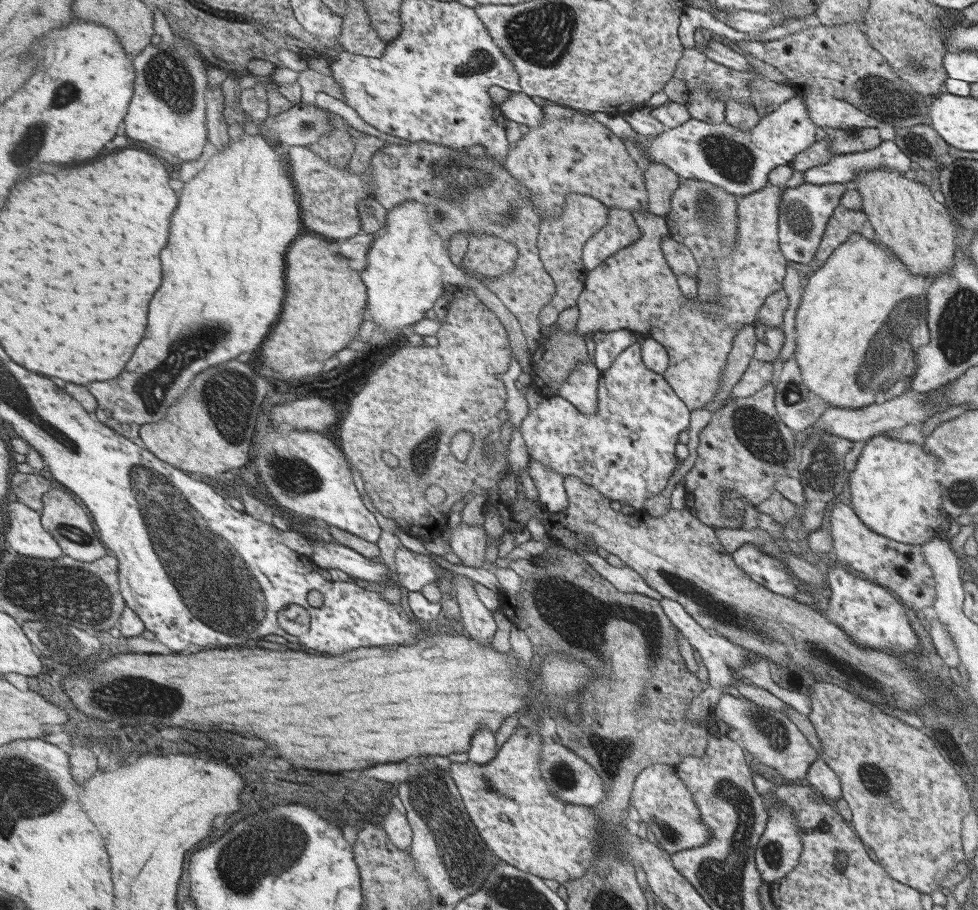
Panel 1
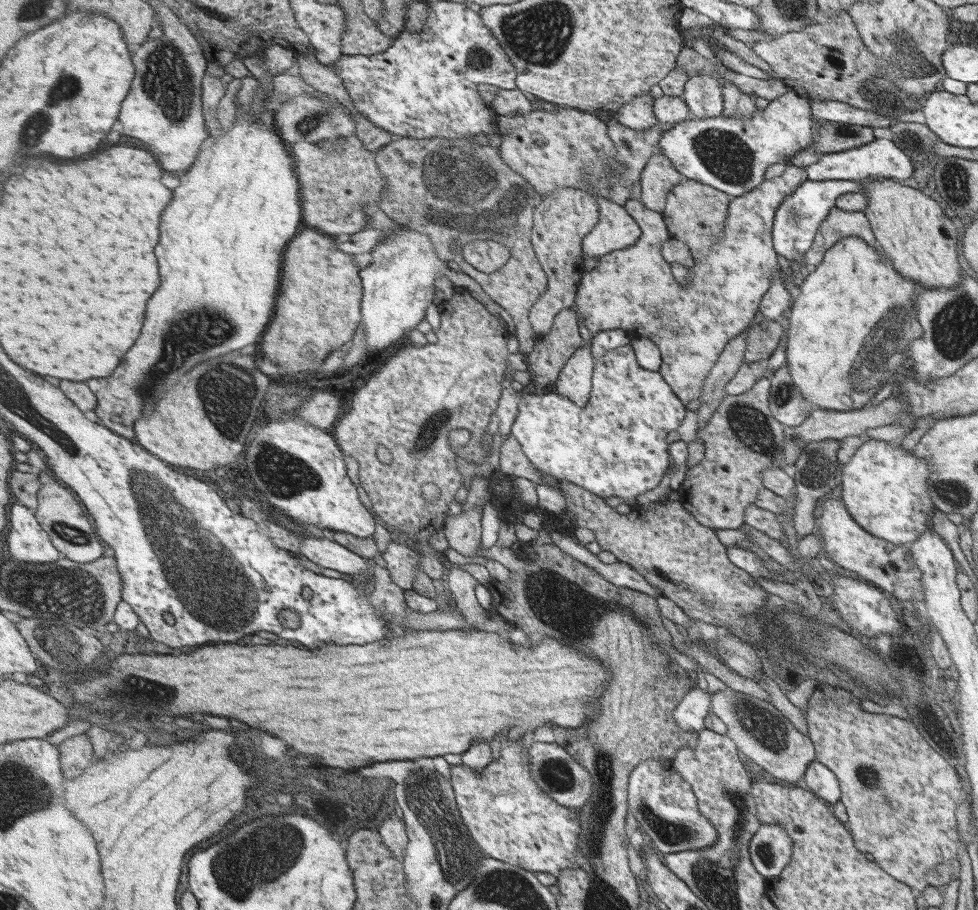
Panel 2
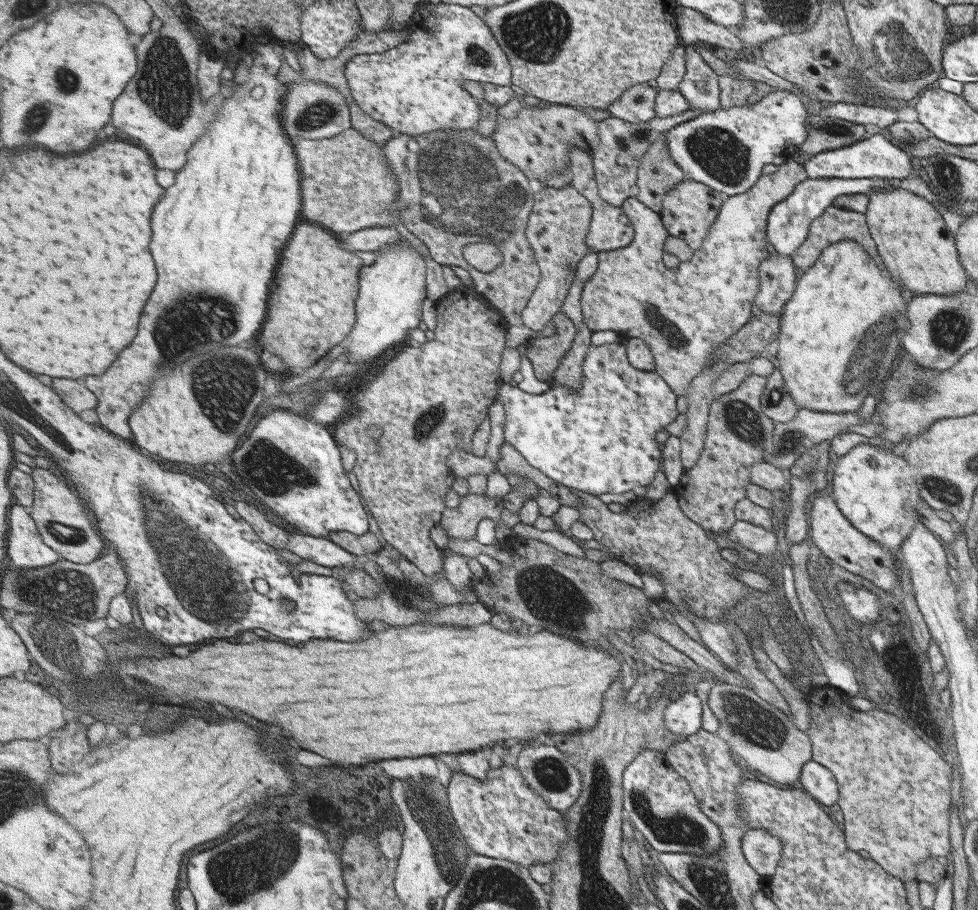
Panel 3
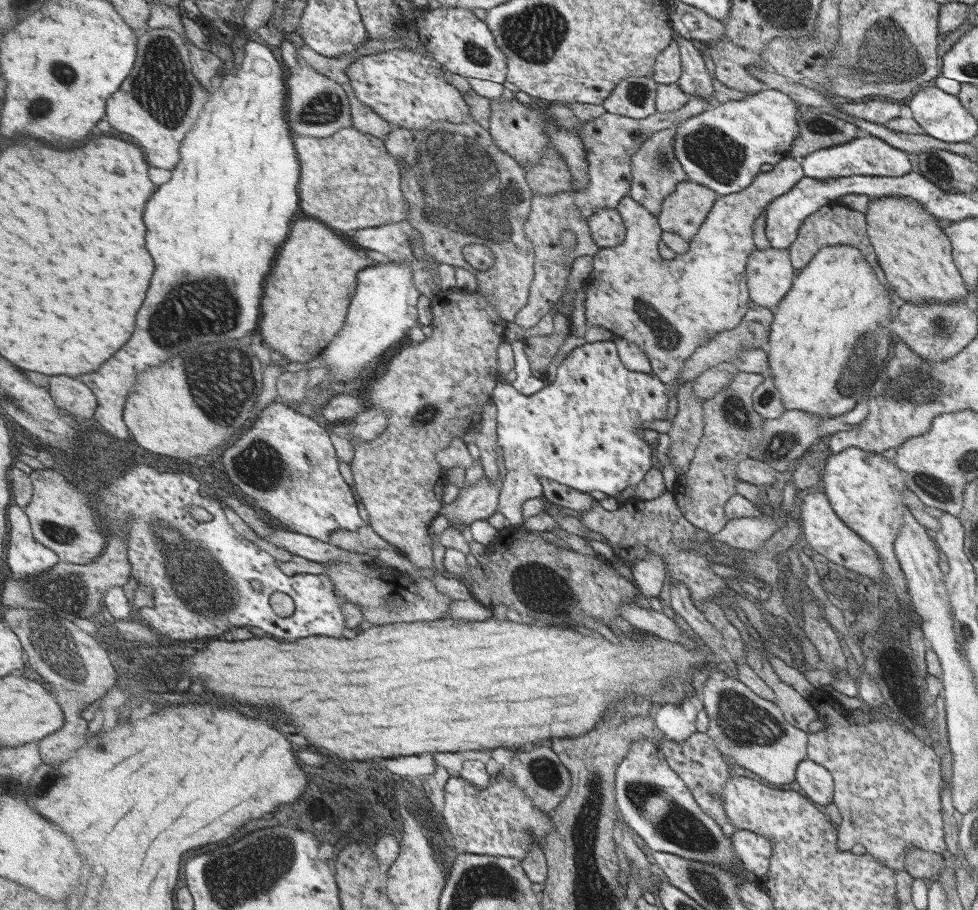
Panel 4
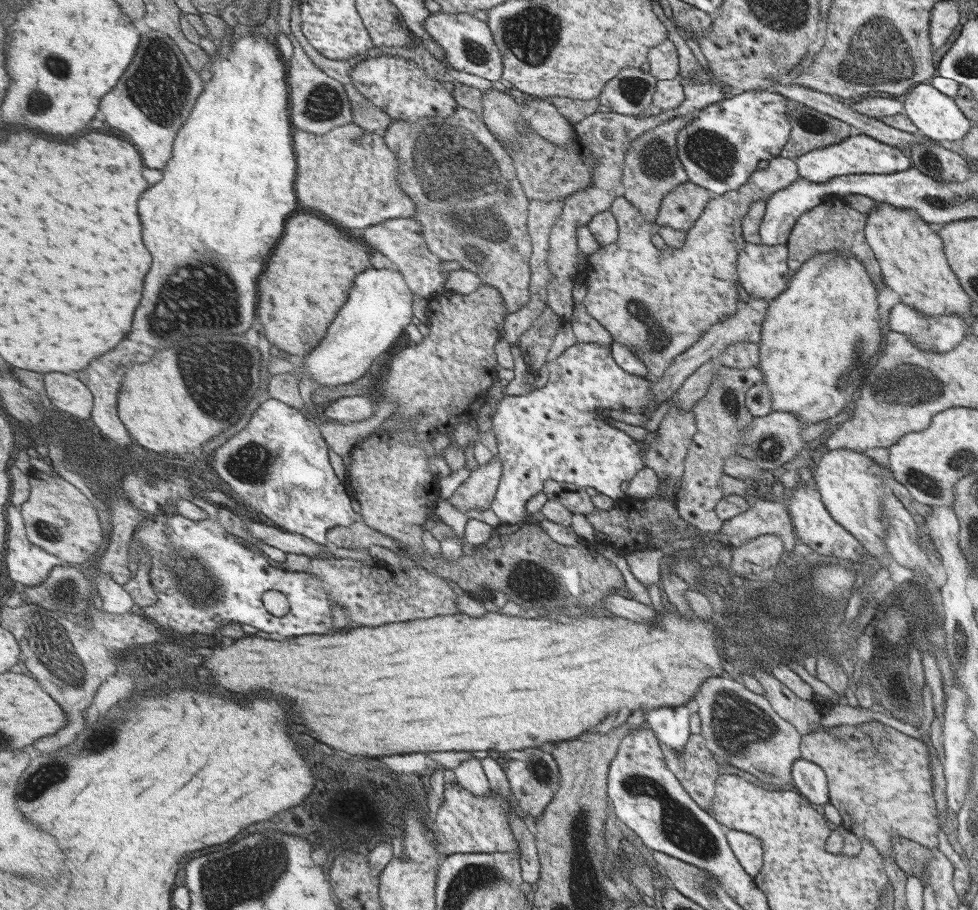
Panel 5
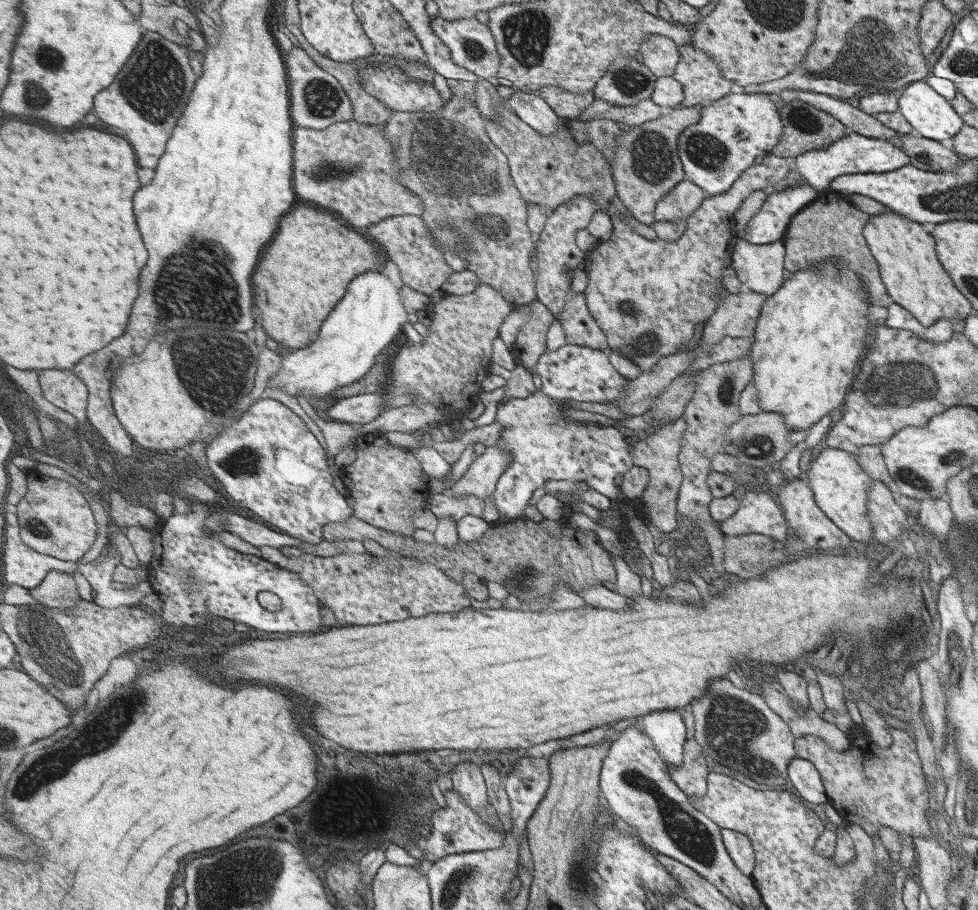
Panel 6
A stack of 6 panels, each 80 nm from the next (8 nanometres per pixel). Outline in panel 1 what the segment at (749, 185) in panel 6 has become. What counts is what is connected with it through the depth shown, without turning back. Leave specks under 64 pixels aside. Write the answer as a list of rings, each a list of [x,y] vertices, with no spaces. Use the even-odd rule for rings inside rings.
[[[792,169],[792,175],[784,186],[770,185],[740,197],[736,211],[739,212],[738,238],[733,256],[725,256],[716,262],[716,285],[720,298],[718,300],[699,300],[698,297],[683,296],[683,288],[679,288],[679,276],[666,263],[662,252],[662,239],[668,235],[668,226],[664,217],[650,211],[631,212],[634,223],[640,235],[631,244],[620,248],[615,254],[600,262],[593,270],[585,272],[582,291],[579,293],[576,307],[578,320],[575,333],[579,337],[587,333],[603,332],[605,334],[626,329],[643,338],[653,338],[661,342],[669,354],[669,366],[662,376],[669,382],[670,388],[683,404],[690,410],[703,408],[713,401],[719,392],[719,381],[722,380],[722,370],[725,360],[731,352],[734,336],[745,325],[752,324],[757,319],[765,300],[779,290],[785,276],[786,257],[782,255],[779,246],[778,207],[781,206],[782,190],[803,184],[802,172]]]

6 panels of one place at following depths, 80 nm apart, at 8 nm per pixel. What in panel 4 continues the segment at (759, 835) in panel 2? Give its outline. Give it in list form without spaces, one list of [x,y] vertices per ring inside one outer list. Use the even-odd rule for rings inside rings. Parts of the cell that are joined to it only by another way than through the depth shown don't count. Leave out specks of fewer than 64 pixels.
[[[738,830],[731,835],[730,843],[744,870],[756,878],[766,875],[770,869],[770,857],[773,855],[773,846],[766,837]]]

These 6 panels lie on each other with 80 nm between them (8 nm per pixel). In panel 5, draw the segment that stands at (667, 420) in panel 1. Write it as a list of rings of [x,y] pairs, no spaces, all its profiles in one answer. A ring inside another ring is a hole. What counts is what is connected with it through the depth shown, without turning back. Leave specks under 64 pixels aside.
[[[574,344],[546,365],[550,372],[547,384],[527,396],[511,396],[504,387],[492,391],[498,402],[493,431],[504,465],[492,509],[503,524],[521,523],[529,515],[525,510],[529,498],[543,493],[548,480],[593,488],[615,502],[622,498],[624,485],[643,469],[641,448],[635,439],[609,426],[605,416],[597,416],[595,412],[597,408],[631,414],[647,410],[647,415],[654,411],[659,401],[653,402],[646,377],[619,368],[611,358],[610,346],[599,344]]]

